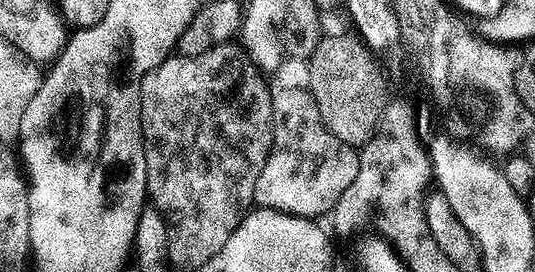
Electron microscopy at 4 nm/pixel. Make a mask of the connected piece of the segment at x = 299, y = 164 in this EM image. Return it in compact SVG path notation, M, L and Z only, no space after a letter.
M282 85L271 92L270 98L274 138L268 159L256 179L254 205L293 217L322 219L333 210L340 195L348 191L352 179L356 179L359 150L336 139L336 135L324 127L309 88Z

